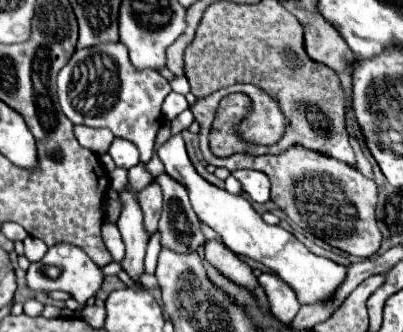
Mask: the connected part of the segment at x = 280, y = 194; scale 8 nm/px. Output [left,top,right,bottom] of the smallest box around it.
[189,94,381,258]

